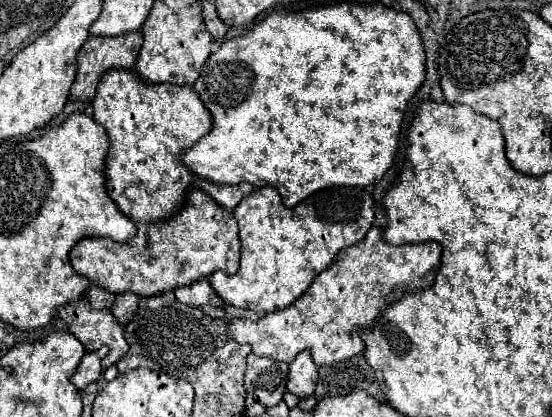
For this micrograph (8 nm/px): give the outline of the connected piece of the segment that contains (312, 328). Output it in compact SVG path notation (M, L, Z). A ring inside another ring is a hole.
M370 228L362 242L340 250L340 254L328 266L328 270L324 270L294 304L290 304L284 310L266 314L258 322L230 320L228 322L228 336L238 344L250 344L252 354L256 354L256 356L268 356L272 360L288 362L288 364L302 350L310 350L316 366L352 358L364 350L364 342L360 338L360 332L374 324L374 318L380 314L382 308L400 300L406 292L420 290L422 286L426 288L432 284L436 270L440 268L440 256L442 256L440 244L436 244L436 242L394 246L394 244L388 244L386 240L382 240L382 228Z

